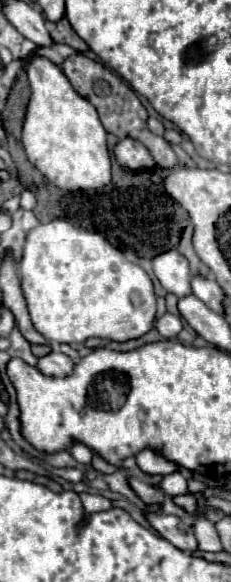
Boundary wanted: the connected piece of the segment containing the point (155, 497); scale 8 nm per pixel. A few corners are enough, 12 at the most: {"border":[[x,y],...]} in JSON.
{"border":[[137,478],[129,484],[145,504],[161,504],[165,492]]}

